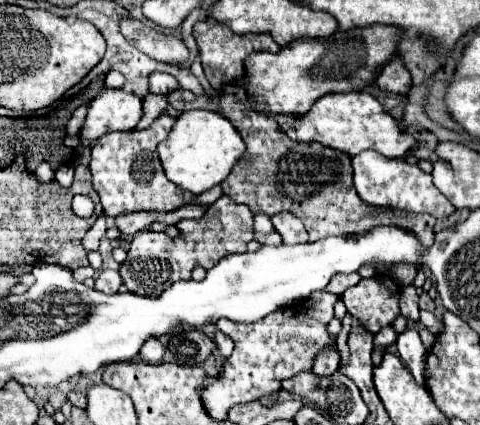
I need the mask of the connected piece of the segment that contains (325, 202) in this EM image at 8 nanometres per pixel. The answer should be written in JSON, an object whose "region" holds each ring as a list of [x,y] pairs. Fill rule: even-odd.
{"region":[[[234,82],[224,86],[218,96],[194,96],[188,90],[174,90],[168,94],[168,104],[178,112],[204,108],[216,110],[226,116],[232,126],[242,134],[246,142],[246,156],[238,160],[230,176],[220,184],[222,192],[230,196],[234,202],[246,204],[254,214],[274,216],[280,212],[290,212],[302,220],[306,226],[310,240],[318,240],[330,234],[364,234],[376,224],[398,224],[408,226],[412,232],[420,236],[420,242],[426,246],[434,242],[434,218],[428,214],[410,214],[400,210],[382,210],[378,216],[376,208],[364,204],[352,184],[352,166],[350,156],[344,152],[336,152],[332,148],[324,148],[322,144],[302,144],[294,142],[280,128],[280,122],[294,120],[292,114],[262,114],[258,112],[248,94],[244,94],[244,86]],[[246,102],[246,108],[244,108]],[[276,160],[284,160],[278,164]]]}

